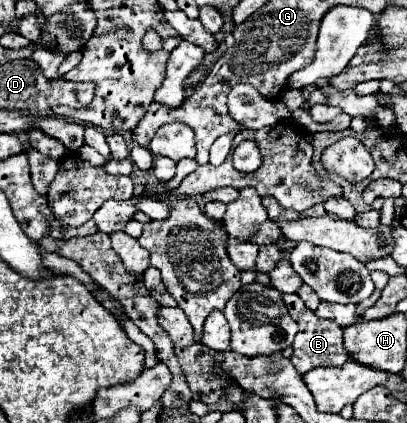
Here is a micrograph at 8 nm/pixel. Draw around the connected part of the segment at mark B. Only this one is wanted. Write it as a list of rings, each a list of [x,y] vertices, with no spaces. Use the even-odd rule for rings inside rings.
[[[284,294],[284,302],[290,316],[300,328],[292,344],[292,362],[300,374],[306,374],[308,370],[318,368],[318,366],[342,366],[344,362],[348,362],[348,354],[342,346],[342,328],[338,324],[334,324],[332,320],[318,318],[312,310],[304,306],[298,294]]]

